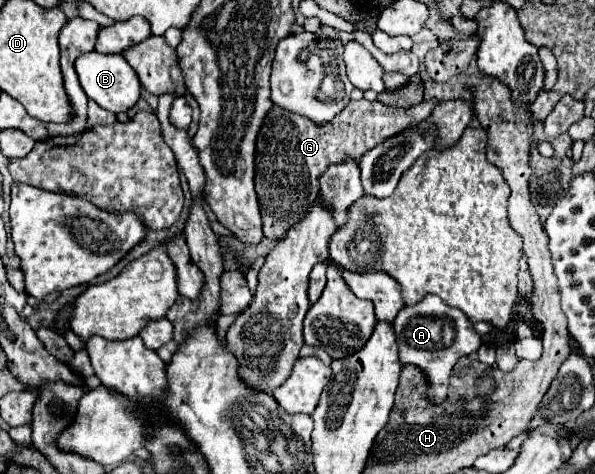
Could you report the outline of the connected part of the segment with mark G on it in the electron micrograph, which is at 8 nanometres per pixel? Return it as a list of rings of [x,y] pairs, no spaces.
[[[431,98],[411,108],[395,108],[379,100],[351,100],[333,122],[323,126],[275,106],[257,136],[255,160],[255,190],[261,204],[265,236],[279,240],[297,220],[305,216],[319,196],[319,178],[329,164],[345,160],[345,156],[357,156],[359,160],[369,148],[373,148],[373,144],[395,136],[401,128],[405,128],[405,124],[425,120],[439,104],[441,100]]]

